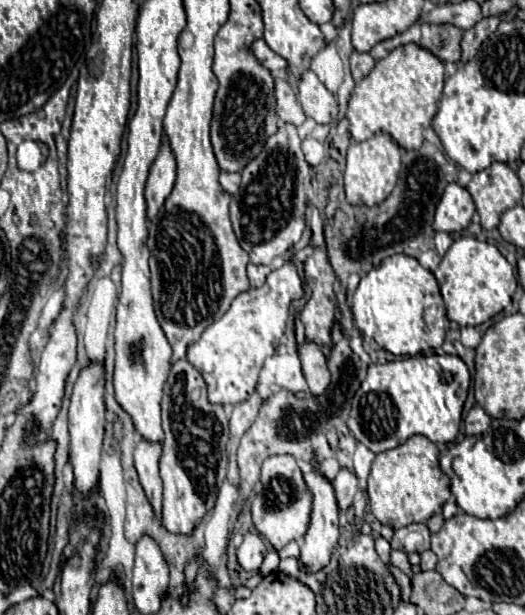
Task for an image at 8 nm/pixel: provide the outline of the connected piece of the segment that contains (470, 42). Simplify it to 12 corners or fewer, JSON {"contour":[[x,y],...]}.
{"contour":[[483,18],[463,32],[463,58],[475,58],[479,46],[497,30],[501,18]]}

